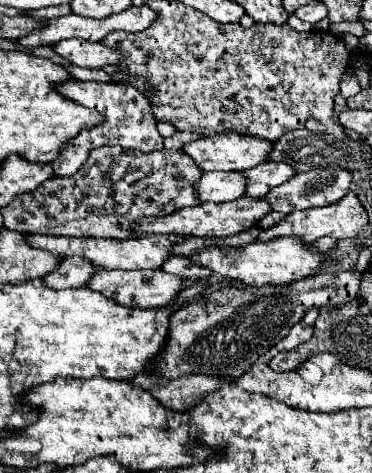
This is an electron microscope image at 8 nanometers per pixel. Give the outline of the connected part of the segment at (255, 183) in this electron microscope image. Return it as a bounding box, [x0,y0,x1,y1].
[241,162,295,198]

